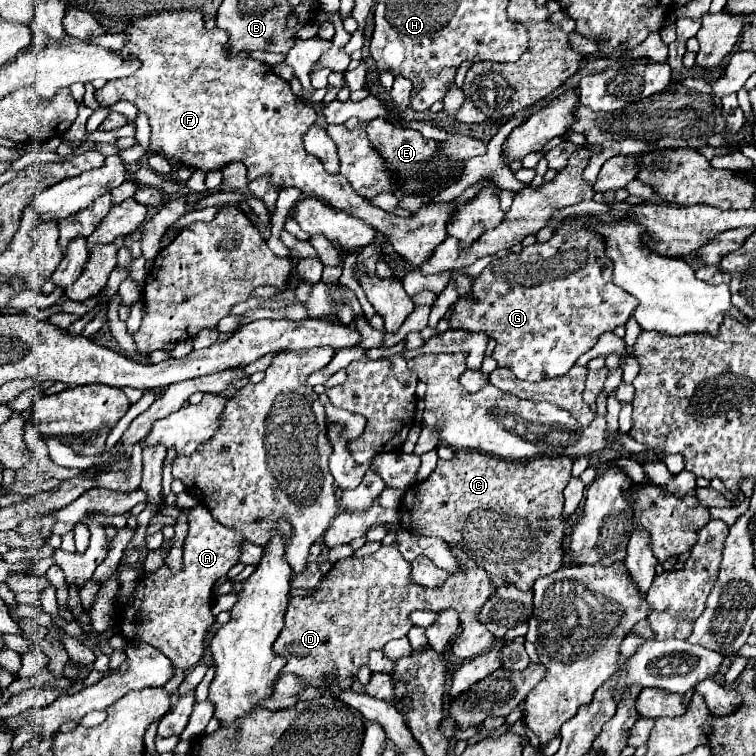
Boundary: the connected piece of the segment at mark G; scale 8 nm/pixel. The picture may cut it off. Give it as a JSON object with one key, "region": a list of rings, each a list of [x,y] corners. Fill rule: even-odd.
{"region":[[[572,218],[564,220],[548,242],[534,242],[520,252],[504,254],[486,266],[482,274],[474,278],[474,298],[460,298],[450,308],[450,328],[464,328],[472,334],[486,334],[496,340],[494,360],[502,368],[510,368],[518,378],[536,382],[544,378],[564,376],[576,360],[588,352],[602,332],[614,330],[626,324],[636,308],[636,300],[612,282],[613,266],[605,256],[602,234],[590,230],[592,224],[600,224],[598,218]]]}

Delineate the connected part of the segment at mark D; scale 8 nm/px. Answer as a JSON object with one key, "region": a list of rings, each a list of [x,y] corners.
{"region":[[[392,542],[390,546],[382,546],[378,552],[364,556],[364,558],[350,556],[350,558],[338,560],[332,566],[332,570],[322,578],[322,582],[318,584],[314,596],[292,598],[288,602],[288,610],[284,616],[284,628],[274,642],[274,652],[286,658],[286,666],[282,672],[292,672],[292,674],[300,676],[302,680],[306,680],[306,684],[318,686],[324,692],[328,692],[328,686],[324,684],[324,680],[326,680],[326,674],[334,670],[342,688],[352,686],[352,676],[358,672],[360,664],[368,662],[370,650],[380,650],[388,640],[404,638],[408,634],[408,630],[412,628],[408,614],[412,610],[438,612],[438,610],[454,608],[458,612],[459,620],[462,622],[462,632],[452,643],[451,649],[454,655],[460,659],[471,660],[480,652],[484,652],[486,648],[490,648],[494,642],[494,636],[486,630],[486,626],[482,622],[478,622],[476,612],[484,606],[484,602],[490,598],[490,594],[494,594],[496,586],[490,586],[490,574],[486,574],[486,570],[482,570],[482,566],[478,566],[460,546],[454,546],[452,550],[454,550],[458,562],[462,562],[462,570],[458,574],[448,576],[448,580],[440,588],[426,588],[426,586],[410,584],[410,568],[412,566],[408,560],[402,558],[396,542]]]}

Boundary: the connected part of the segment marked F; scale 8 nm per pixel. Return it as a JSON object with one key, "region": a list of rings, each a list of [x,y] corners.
{"region":[[[182,10],[182,12],[162,12],[138,18],[132,22],[130,28],[126,28],[126,46],[120,50],[122,57],[134,55],[140,60],[140,68],[120,80],[110,80],[106,86],[96,90],[96,100],[100,106],[112,106],[118,100],[132,102],[140,112],[146,112],[150,118],[150,150],[158,152],[160,156],[174,160],[180,166],[188,166],[202,172],[216,172],[222,170],[230,162],[242,162],[248,168],[248,180],[256,180],[260,176],[268,176],[268,182],[272,182],[278,188],[294,186],[300,188],[306,196],[314,196],[326,204],[330,204],[334,210],[350,212],[350,216],[360,218],[368,226],[372,226],[376,232],[384,236],[386,242],[392,244],[394,252],[400,254],[404,260],[412,262],[414,266],[422,264],[430,258],[432,250],[446,238],[446,222],[448,214],[454,210],[458,202],[468,202],[476,196],[480,190],[480,184],[474,184],[466,188],[456,200],[444,204],[444,206],[428,206],[420,208],[416,214],[404,218],[396,214],[388,214],[376,206],[372,206],[366,198],[354,194],[350,182],[346,182],[344,176],[328,174],[314,158],[312,154],[306,154],[304,150],[304,134],[306,130],[316,122],[316,110],[312,104],[298,98],[290,84],[274,74],[274,70],[268,64],[262,64],[258,60],[250,60],[246,54],[238,54],[236,58],[224,56],[226,50],[226,34],[218,28],[206,30],[204,20],[200,12],[194,10]]]}

